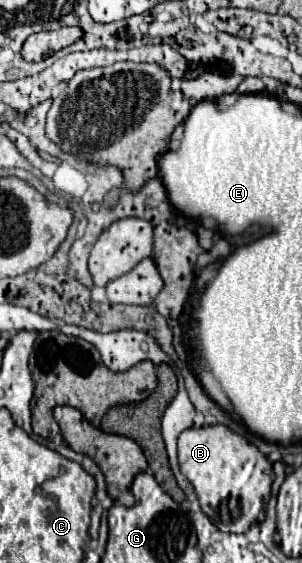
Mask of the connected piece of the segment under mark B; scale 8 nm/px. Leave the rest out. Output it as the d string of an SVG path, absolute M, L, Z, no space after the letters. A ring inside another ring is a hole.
M206 425L198 429L190 427L182 431L178 437L178 461L180 471L196 491L202 511L216 527L226 525L222 511L226 511L228 499L228 533L246 533L270 499L270 487L274 481L272 463L258 451L254 443L230 431L226 425Z

